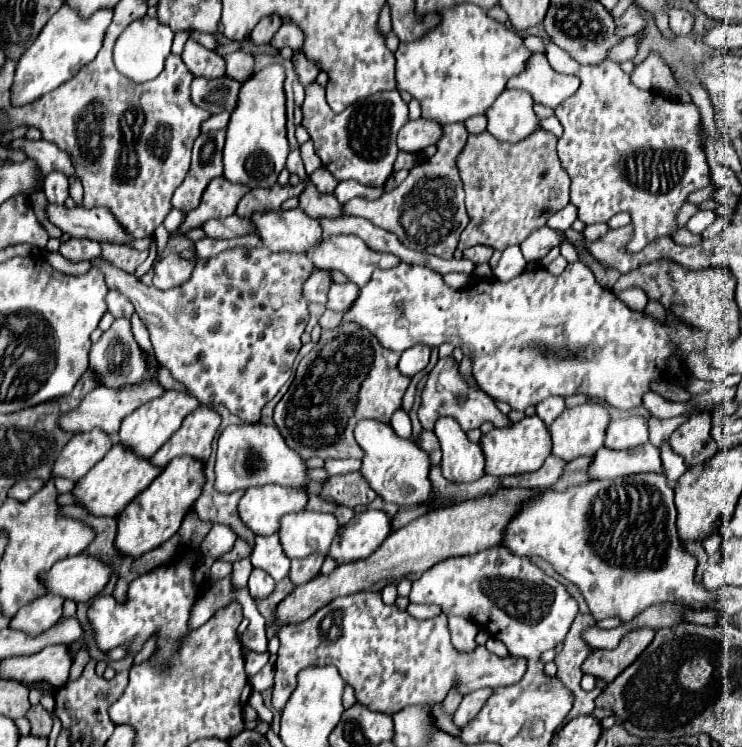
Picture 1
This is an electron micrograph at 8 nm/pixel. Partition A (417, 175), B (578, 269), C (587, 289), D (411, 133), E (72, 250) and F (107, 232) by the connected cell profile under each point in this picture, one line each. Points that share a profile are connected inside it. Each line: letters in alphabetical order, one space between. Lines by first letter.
A
B C
D
E
F

